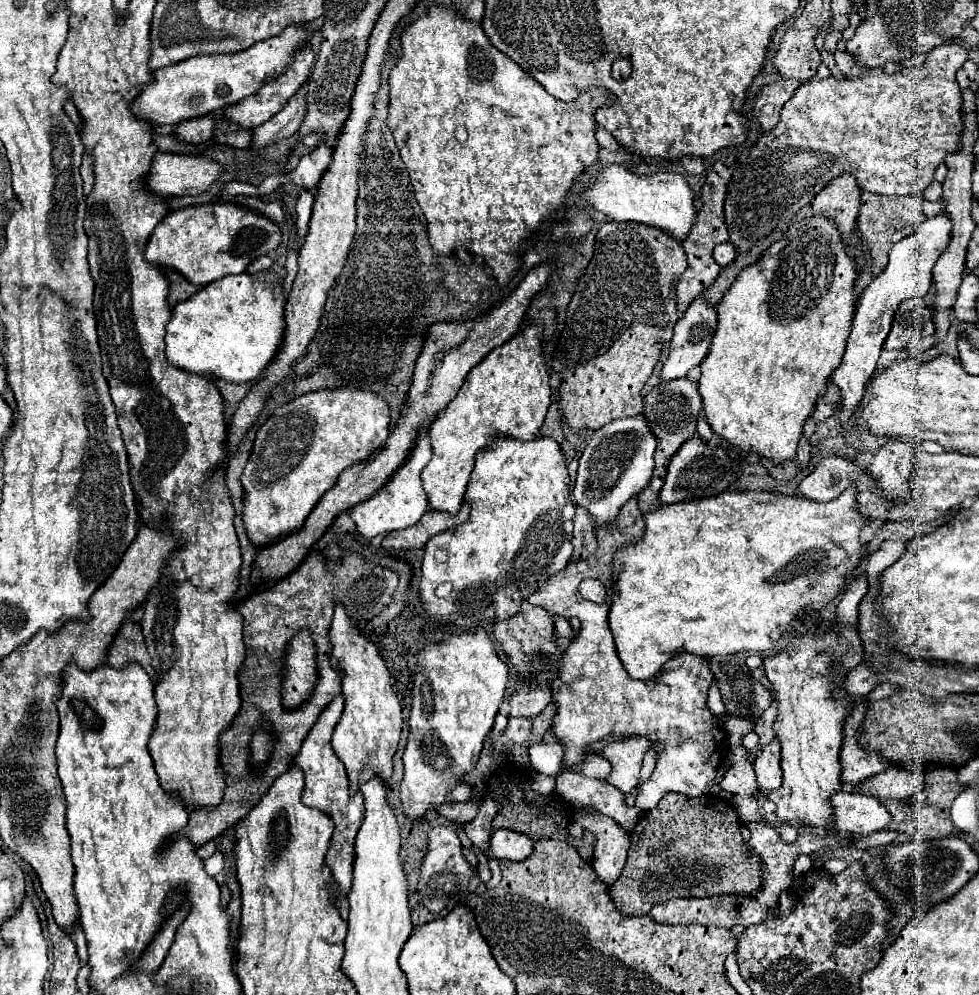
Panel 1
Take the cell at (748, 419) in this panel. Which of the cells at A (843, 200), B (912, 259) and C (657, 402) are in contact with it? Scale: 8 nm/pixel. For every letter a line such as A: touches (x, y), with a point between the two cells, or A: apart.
A: touches (837, 227)
B: touches (846, 339)
C: touches (700, 396)

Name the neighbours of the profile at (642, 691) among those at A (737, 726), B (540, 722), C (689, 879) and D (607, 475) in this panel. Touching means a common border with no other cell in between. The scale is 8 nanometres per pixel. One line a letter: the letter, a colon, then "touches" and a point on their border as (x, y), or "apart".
A: touches (725, 737)
B: touches (556, 712)
C: touches (674, 792)
D: touches (604, 529)

